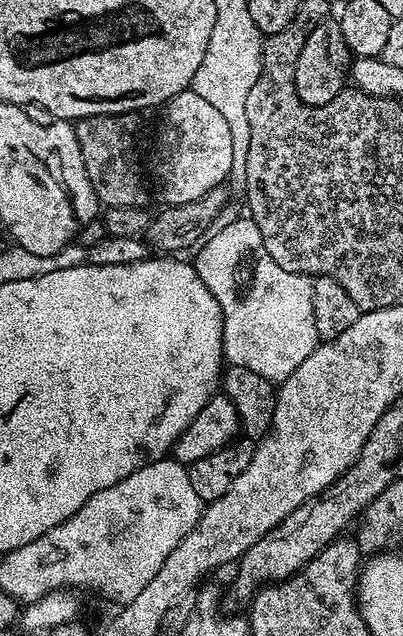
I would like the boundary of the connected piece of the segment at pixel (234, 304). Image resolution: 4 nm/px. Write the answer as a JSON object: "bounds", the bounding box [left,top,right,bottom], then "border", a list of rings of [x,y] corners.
{"bounds":[194,216,321,384],"border":[[[248,216],[238,217],[234,224],[226,224],[222,232],[204,238],[195,254],[194,265],[198,276],[202,284],[210,288],[214,300],[218,300],[222,312],[222,348],[225,363],[228,366],[250,368],[250,372],[266,376],[266,380],[273,384],[286,381],[290,372],[294,372],[294,368],[298,368],[298,364],[302,364],[302,360],[306,360],[306,356],[310,356],[310,352],[314,352],[321,341],[314,328],[313,279],[307,274],[286,272],[286,268],[274,264],[270,252],[266,252],[262,244],[262,232],[258,232],[258,224],[254,224]]]}

